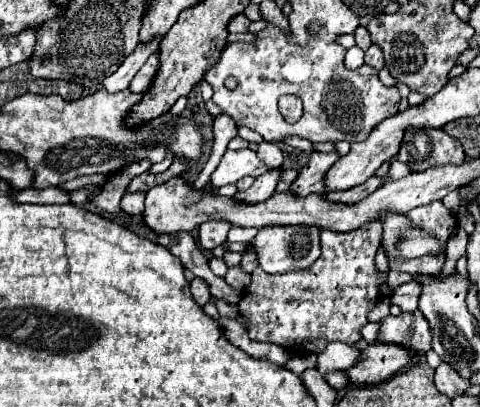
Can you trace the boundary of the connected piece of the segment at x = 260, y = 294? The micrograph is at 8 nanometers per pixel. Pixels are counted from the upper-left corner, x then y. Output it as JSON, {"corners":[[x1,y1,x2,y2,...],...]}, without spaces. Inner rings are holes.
{"corners":[[367,222,365,226,351,232,333,232,321,230,321,258,313,266,289,274,265,274,261,268,255,268,251,274,251,284,245,290,239,302,239,314,249,322,249,338,255,342,271,342,289,352,319,354,333,340,355,346,361,340,361,326,367,324,367,312,379,300,379,284,385,282,383,276,375,270,375,254,381,240,381,222]]}

